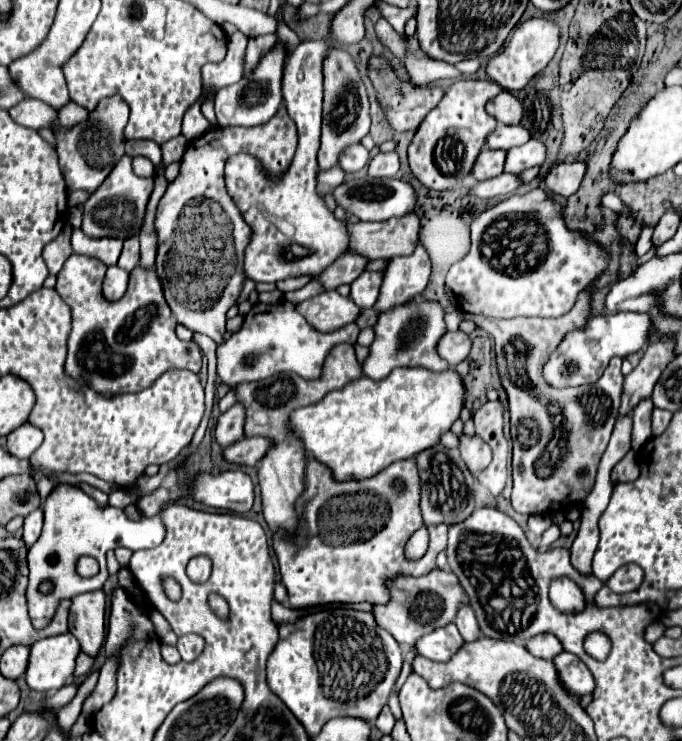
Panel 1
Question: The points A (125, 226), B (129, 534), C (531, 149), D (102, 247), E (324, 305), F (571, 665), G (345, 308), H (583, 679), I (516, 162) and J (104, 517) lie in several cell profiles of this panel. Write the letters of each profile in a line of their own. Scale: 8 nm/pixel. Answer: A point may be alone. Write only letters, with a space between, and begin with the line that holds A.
A
B J
C I
D
E G
F H

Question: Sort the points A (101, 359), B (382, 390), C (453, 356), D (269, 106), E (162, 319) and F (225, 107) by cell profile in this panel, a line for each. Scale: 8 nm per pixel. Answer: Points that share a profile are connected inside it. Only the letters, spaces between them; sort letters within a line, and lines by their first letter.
A E
B
C
D F

